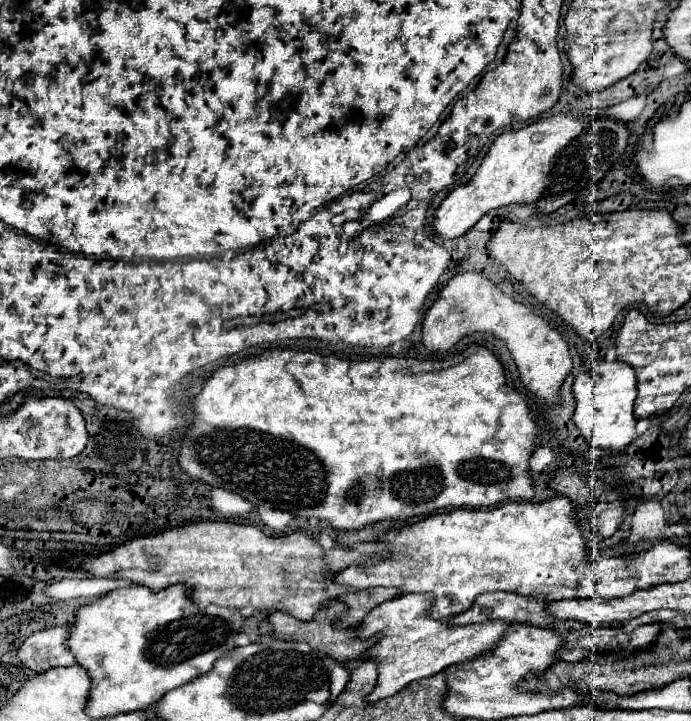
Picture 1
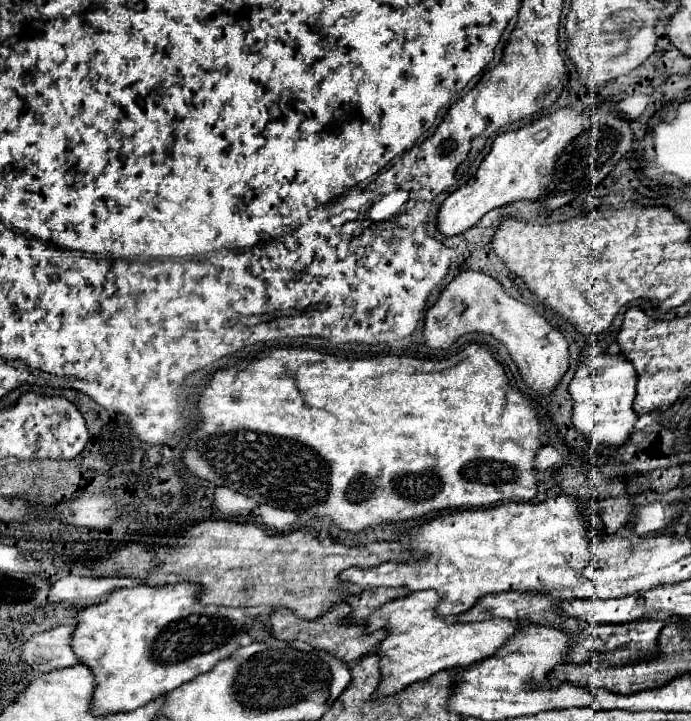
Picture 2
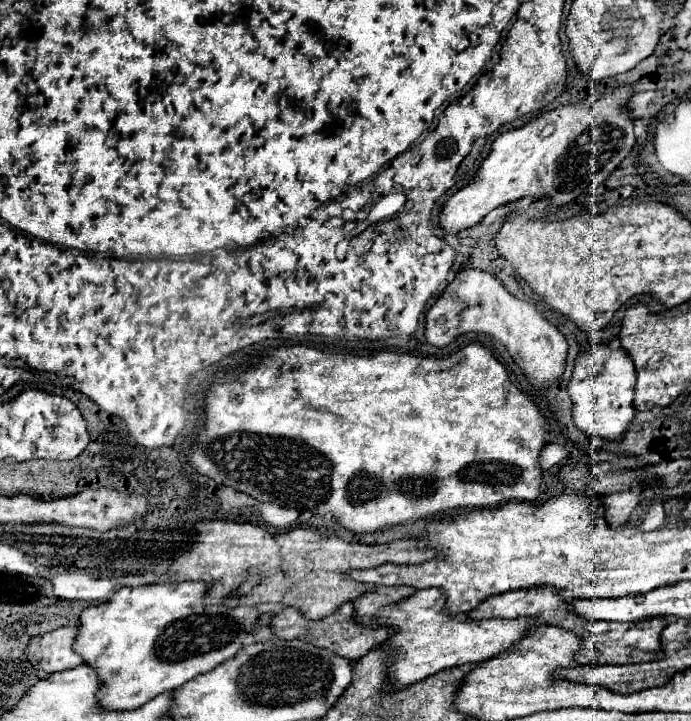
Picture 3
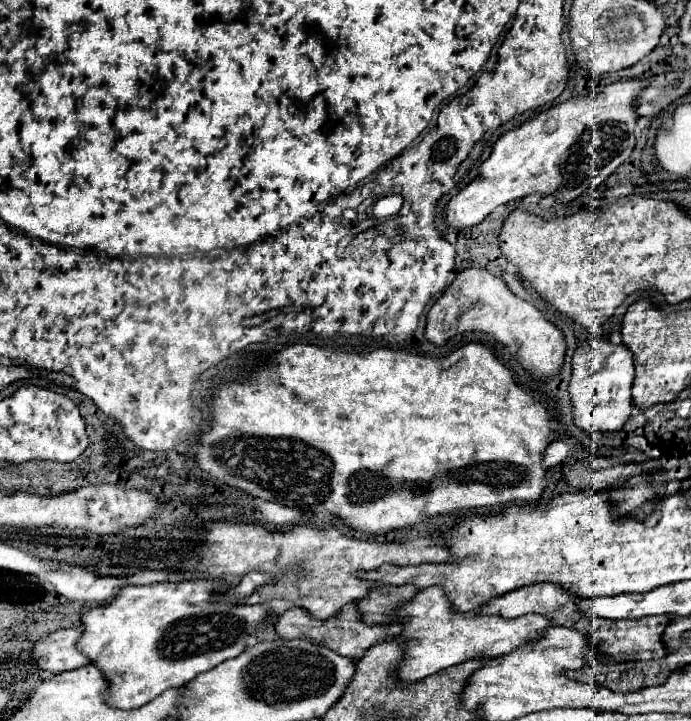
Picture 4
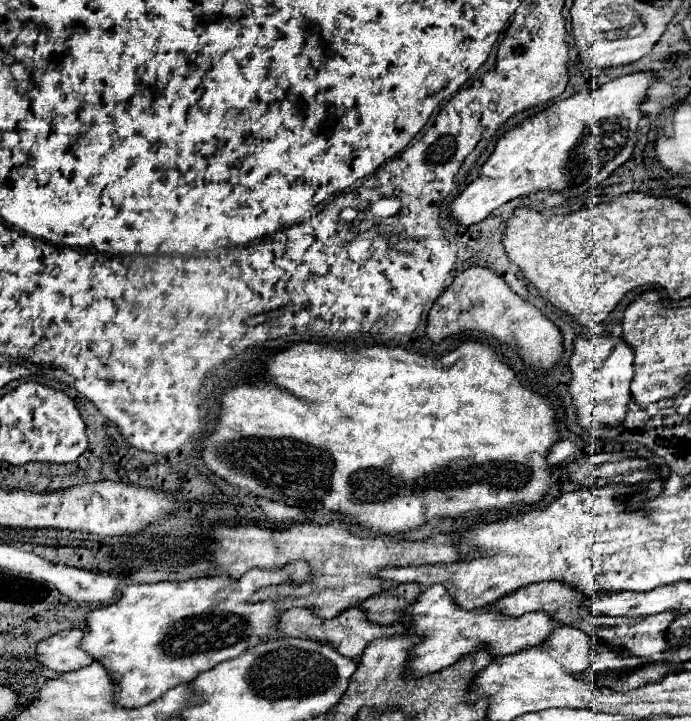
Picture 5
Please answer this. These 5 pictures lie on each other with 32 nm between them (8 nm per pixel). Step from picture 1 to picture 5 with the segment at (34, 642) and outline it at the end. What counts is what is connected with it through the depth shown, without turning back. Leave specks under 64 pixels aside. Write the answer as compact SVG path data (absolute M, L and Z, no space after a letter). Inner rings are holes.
M62 630L58 634L48 636L36 646L36 656L42 666L46 666L52 672L72 672L78 668L88 666L92 656L80 650L80 640L84 636L84 630Z

